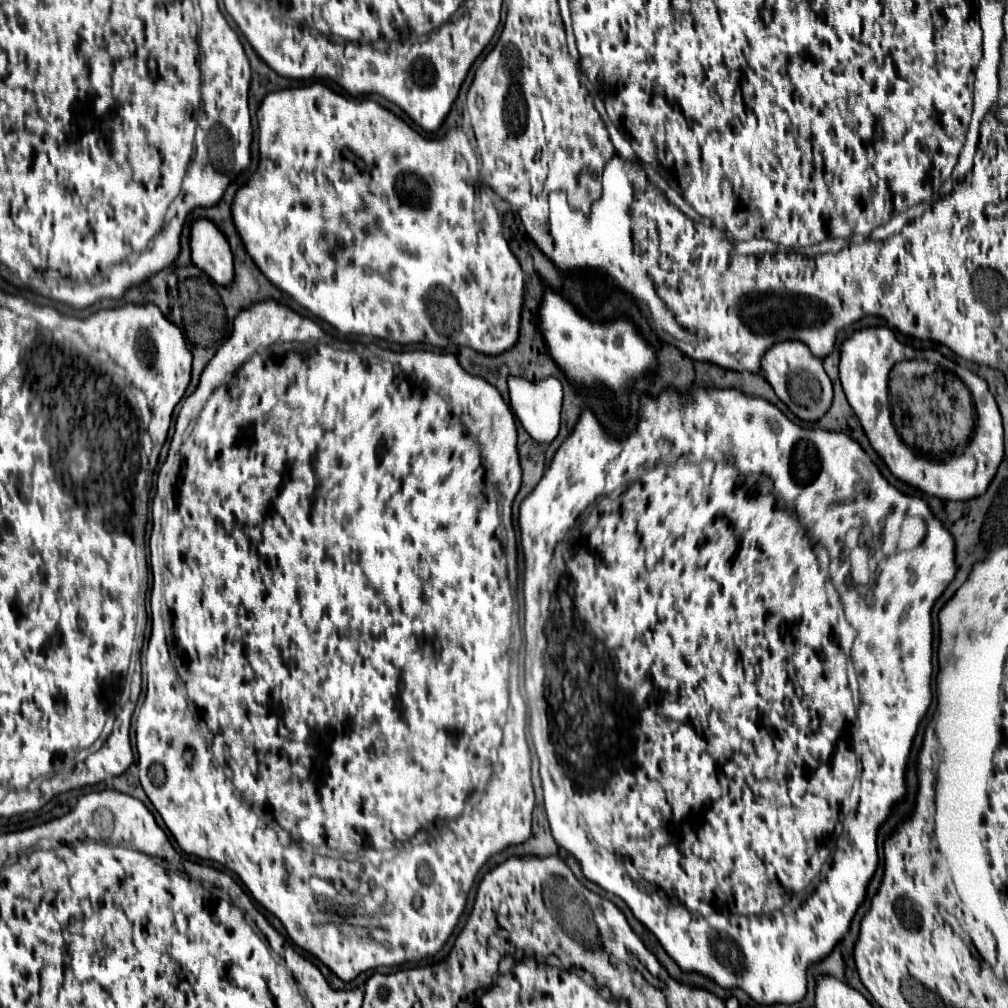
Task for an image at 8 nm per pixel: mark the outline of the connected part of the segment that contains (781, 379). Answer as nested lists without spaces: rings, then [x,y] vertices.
[[[782,341],[770,347],[762,359],[762,375],[774,387],[776,395],[802,421],[818,421],[832,405],[832,381],[822,361],[816,359],[802,341]]]

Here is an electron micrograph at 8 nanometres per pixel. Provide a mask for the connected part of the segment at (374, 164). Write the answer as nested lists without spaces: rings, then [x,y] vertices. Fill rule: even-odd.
[[[322,83],[270,93],[258,109],[258,129],[260,129],[260,165],[256,177],[250,177],[250,181],[236,193],[236,199],[232,203],[232,217],[246,245],[246,251],[260,267],[260,271],[278,289],[288,293],[294,301],[312,311],[316,317],[328,321],[344,335],[372,335],[404,345],[432,343],[446,347],[454,343],[458,347],[472,347],[474,351],[486,355],[496,355],[512,347],[512,343],[516,343],[524,297],[524,273],[520,269],[518,259],[512,255],[508,247],[502,221],[494,205],[482,189],[474,149],[470,147],[468,137],[462,131],[450,131],[442,139],[424,139],[410,125],[406,125],[402,119],[398,119],[394,113],[380,107],[378,103],[370,99],[364,101],[346,99]],[[316,237],[318,245],[322,247],[322,265],[318,263],[318,259],[314,259],[314,255],[308,255],[308,245],[312,245]]]

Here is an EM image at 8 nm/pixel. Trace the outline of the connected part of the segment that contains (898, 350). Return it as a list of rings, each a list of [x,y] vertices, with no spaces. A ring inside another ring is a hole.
[[[888,325],[878,327],[866,327],[856,331],[850,339],[846,339],[840,347],[840,381],[846,393],[848,403],[852,405],[854,413],[858,415],[870,445],[876,449],[876,453],[886,461],[888,469],[902,481],[906,481],[912,487],[918,487],[920,491],[928,495],[936,495],[940,499],[954,499],[954,501],[966,501],[972,497],[978,497],[986,491],[990,481],[996,475],[996,469],[1004,457],[1004,429],[1002,429],[1002,417],[998,411],[998,405],[988,391],[988,383],[978,377],[976,373],[956,365],[952,359],[944,359],[944,367],[948,371],[954,371],[970,389],[972,400],[976,405],[975,429],[970,437],[966,451],[948,463],[941,463],[916,457],[912,449],[908,449],[902,439],[898,437],[892,421],[890,421],[890,403],[888,403],[888,373],[894,363],[904,361],[904,349],[906,345],[896,339],[896,333]]]

